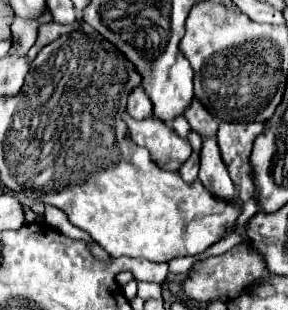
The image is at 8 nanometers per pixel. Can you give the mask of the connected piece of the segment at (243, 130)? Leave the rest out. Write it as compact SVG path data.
M223 122L219 126L217 142L221 148L223 162L239 194L239 202L247 202L255 190L251 180L251 170L249 170L249 154L251 154L253 140L261 134L261 130L263 124L259 122L251 122L251 124Z

